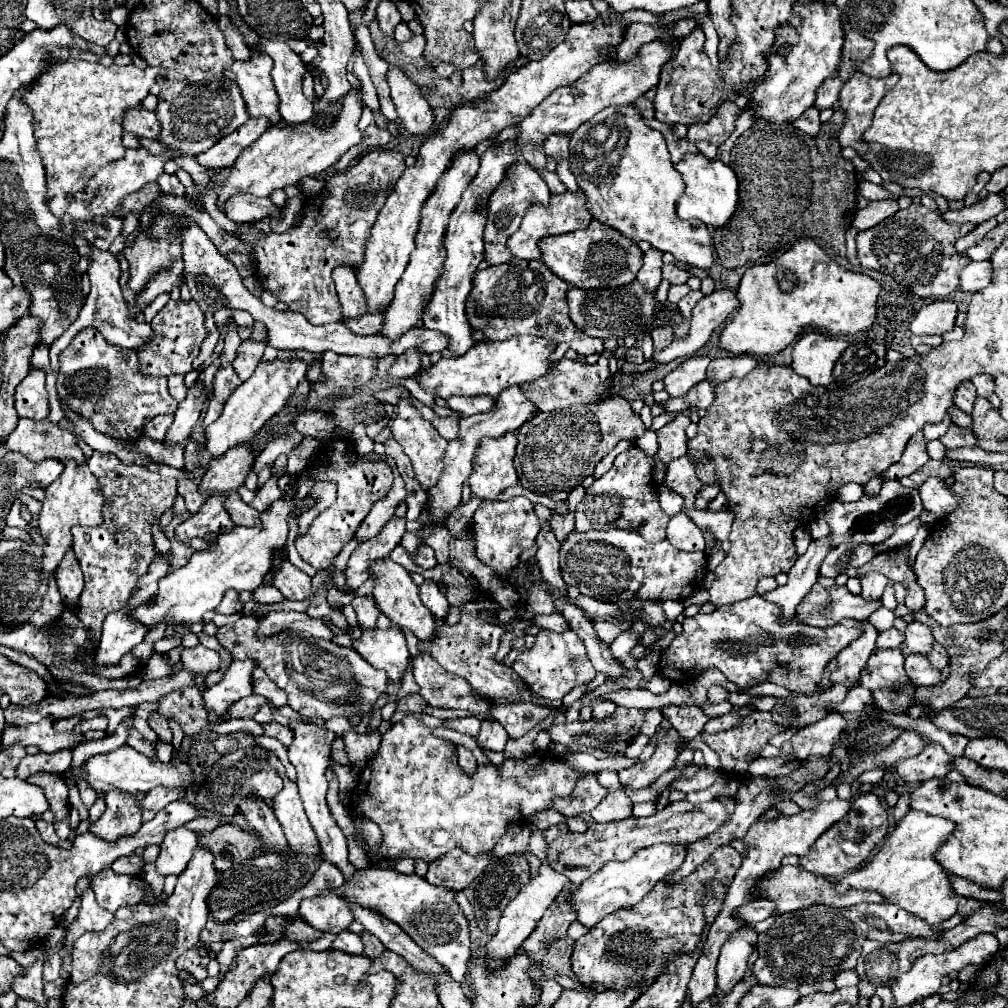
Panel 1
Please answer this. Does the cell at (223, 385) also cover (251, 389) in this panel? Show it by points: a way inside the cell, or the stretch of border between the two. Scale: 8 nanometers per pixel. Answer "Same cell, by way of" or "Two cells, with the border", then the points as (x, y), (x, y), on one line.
Two cells, with the border (205, 429), (218, 420), (224, 409), (224, 404), (243, 381)

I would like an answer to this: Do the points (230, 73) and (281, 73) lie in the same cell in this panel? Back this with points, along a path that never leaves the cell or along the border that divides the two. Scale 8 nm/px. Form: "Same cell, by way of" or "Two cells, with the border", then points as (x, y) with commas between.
Two cells, with the border (253, 53), (269, 56), (273, 60), (273, 68), (271, 75), (273, 83), (276, 87), (276, 92), (278, 93), (278, 110), (281, 116), (281, 120)

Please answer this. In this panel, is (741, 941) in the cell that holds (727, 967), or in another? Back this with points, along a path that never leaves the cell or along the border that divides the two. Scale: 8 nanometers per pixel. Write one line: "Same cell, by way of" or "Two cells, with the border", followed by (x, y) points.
Same cell, by way of (735, 954)

